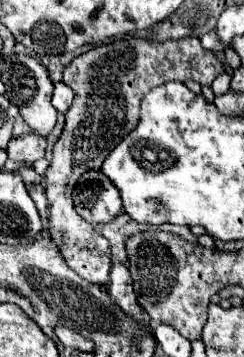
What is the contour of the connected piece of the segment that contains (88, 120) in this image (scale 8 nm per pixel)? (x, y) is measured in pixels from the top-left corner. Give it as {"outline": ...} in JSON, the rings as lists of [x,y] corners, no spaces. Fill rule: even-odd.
{"outline":[[[198,37],[178,41],[120,39],[76,57],[64,69],[64,83],[74,91],[74,103],[66,111],[64,131],[54,145],[54,157],[46,169],[46,197],[50,207],[48,231],[68,267],[92,285],[106,287],[110,275],[110,243],[74,211],[72,191],[86,171],[98,171],[106,155],[138,125],[142,97],[164,81],[196,81],[202,87],[224,73],[218,57],[204,49]]]}

